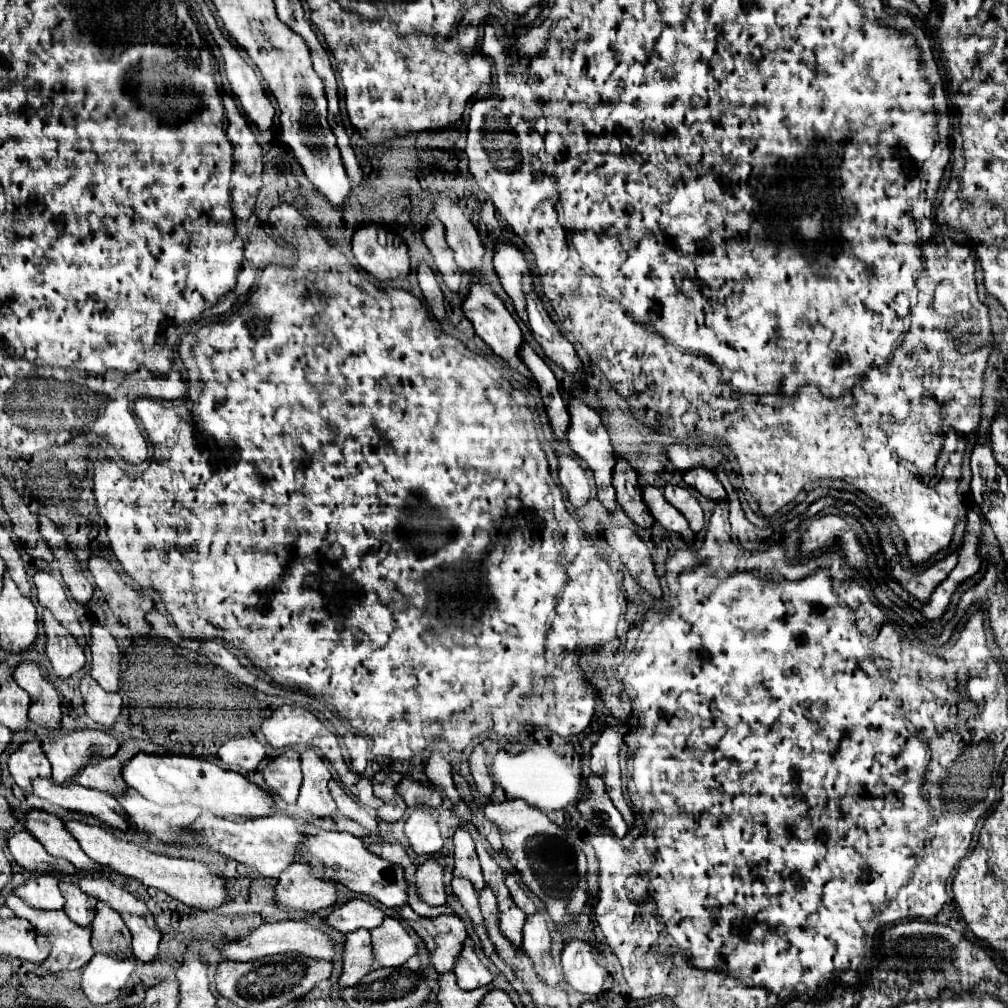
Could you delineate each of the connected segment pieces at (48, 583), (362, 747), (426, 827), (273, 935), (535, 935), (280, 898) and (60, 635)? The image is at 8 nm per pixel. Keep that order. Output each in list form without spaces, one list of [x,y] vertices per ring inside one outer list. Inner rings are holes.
[[[39,571],[35,575],[35,587],[37,587],[37,599],[41,603],[41,607],[45,609],[53,609],[59,607],[61,603],[67,601],[67,593],[61,587],[61,583],[47,571]]]
[[[347,733],[343,737],[343,743],[345,743],[347,753],[349,753],[351,769],[361,775],[367,767],[367,739],[361,735],[355,735],[355,733]]]
[[[421,811],[421,815],[411,815],[405,821],[405,835],[409,839],[409,847],[415,855],[437,855],[443,847],[443,839],[439,833],[439,825],[429,811]]]
[[[279,921],[279,923],[271,923],[271,925],[261,925],[255,931],[251,931],[249,935],[221,947],[221,957],[229,959],[229,961],[257,961],[257,959],[263,959],[263,957],[275,955],[275,953],[301,953],[311,959],[331,961],[333,943],[329,941],[329,937],[323,931],[315,929],[313,925],[309,925],[305,921]]]
[[[543,913],[527,917],[527,923],[523,927],[523,951],[533,961],[533,967],[543,983],[549,983],[553,987],[561,983],[561,971],[551,957],[551,935]]]
[[[293,863],[287,867],[275,885],[275,903],[283,909],[305,911],[313,915],[323,907],[331,907],[345,891],[341,885],[321,881],[309,875],[309,865]]]
[[[43,611],[43,627],[47,633],[47,657],[51,661],[51,669],[55,677],[69,679],[85,665],[83,649],[49,611]]]

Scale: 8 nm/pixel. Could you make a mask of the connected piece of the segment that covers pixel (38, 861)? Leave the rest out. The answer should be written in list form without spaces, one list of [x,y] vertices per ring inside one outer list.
[[[17,831],[7,839],[7,847],[19,867],[31,873],[53,871],[53,857],[37,843],[29,831]]]

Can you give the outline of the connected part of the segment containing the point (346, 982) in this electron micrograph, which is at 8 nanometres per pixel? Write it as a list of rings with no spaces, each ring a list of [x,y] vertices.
[[[357,929],[345,935],[343,943],[343,971],[339,975],[341,987],[357,985],[363,975],[371,971],[373,951],[371,951],[371,935],[367,929]]]

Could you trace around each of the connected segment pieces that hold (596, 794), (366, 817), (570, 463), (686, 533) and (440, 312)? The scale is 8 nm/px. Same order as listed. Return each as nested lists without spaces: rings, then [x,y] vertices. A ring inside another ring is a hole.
[[[591,775],[591,777],[587,779],[587,787],[589,787],[589,803],[591,803],[591,807],[593,807],[595,811],[613,813],[613,817],[617,817],[617,819],[621,817],[619,811],[613,807],[611,799],[609,799],[609,795],[607,795],[607,791],[605,791],[605,785],[603,785],[601,777]]]
[[[333,779],[329,781],[329,793],[331,793],[331,797],[335,799],[335,803],[337,803],[337,807],[339,807],[339,811],[341,811],[343,817],[353,819],[353,821],[361,823],[363,827],[367,827],[369,831],[377,833],[377,821],[375,821],[375,817],[371,817],[371,815],[363,809],[363,805],[361,805],[359,801],[355,801],[351,795],[347,795],[347,793],[341,789],[341,785],[339,785],[337,781],[333,781]]]
[[[557,455],[559,457],[559,481],[567,489],[569,501],[575,509],[583,507],[591,497],[591,477],[589,471],[581,469],[577,459],[569,455]]]
[[[645,485],[645,487],[643,487],[643,499],[645,499],[647,507],[649,507],[649,513],[653,515],[653,519],[655,519],[657,523],[661,523],[665,529],[675,531],[677,535],[681,535],[681,537],[685,537],[685,539],[689,539],[689,541],[693,539],[693,531],[689,529],[685,517],[681,517],[679,511],[673,509],[673,507],[665,501],[665,497],[661,495],[661,489],[651,487],[651,485]]]
[[[421,263],[419,271],[417,271],[417,277],[419,277],[421,291],[423,291],[429,307],[431,307],[431,313],[435,315],[435,319],[439,323],[443,323],[445,321],[445,297],[441,293],[441,287],[437,283],[435,273],[431,271],[431,267],[427,263]]]

